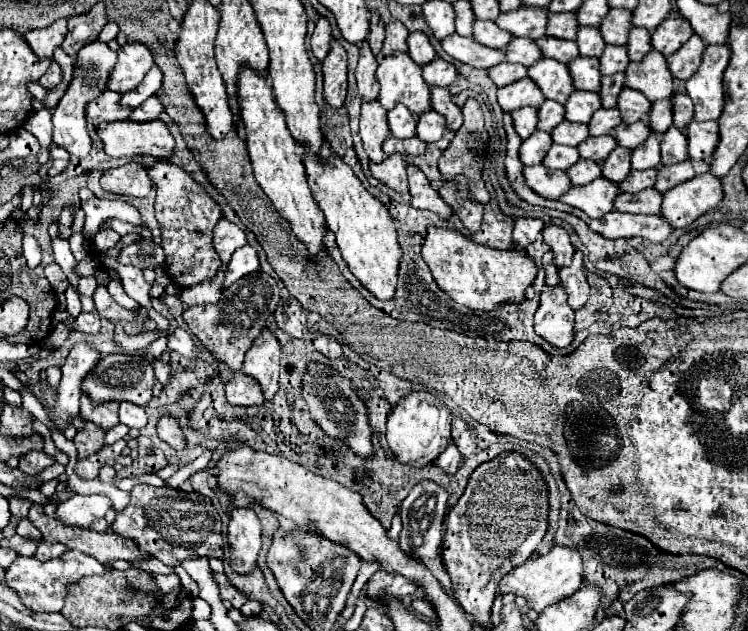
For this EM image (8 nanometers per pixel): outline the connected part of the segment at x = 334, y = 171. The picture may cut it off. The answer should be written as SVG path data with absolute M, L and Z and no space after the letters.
M303 144L303 156L309 188L325 214L329 230L335 234L341 256L369 292L373 292L379 300L389 300L397 284L401 248L397 244L395 224L389 216L387 206L367 192L363 182L355 176L353 168L339 160L339 156L319 156L311 152L309 144Z

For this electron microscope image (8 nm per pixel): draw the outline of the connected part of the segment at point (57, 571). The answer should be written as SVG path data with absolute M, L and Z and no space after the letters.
M69 550L61 558L47 560L47 562L19 556L19 560L15 560L11 564L11 568L7 570L5 580L7 580L7 586L11 586L15 592L19 592L21 602L29 610L33 610L33 612L59 612L63 608L63 600L65 600L69 582L77 582L83 576L103 576L107 572L113 572L113 570L79 550Z

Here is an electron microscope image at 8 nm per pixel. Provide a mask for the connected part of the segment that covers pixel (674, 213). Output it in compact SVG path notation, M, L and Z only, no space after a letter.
M711 172L695 176L675 188L671 188L669 192L663 194L663 210L661 216L669 220L669 224L673 228L685 228L689 224L693 224L699 216L703 216L705 212L709 212L711 208L715 208L719 204L719 200L723 200L723 188L719 184L717 176L711 176Z

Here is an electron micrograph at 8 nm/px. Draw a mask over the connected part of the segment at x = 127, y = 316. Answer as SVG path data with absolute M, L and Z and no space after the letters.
M103 284L97 286L97 290L95 290L95 294L93 294L93 300L95 300L95 304L97 304L97 312L99 312L101 318L115 320L115 322L131 322L131 324L137 322L137 316L139 316L139 310L141 310L141 308L137 308L137 310L127 310L127 308L119 306L119 304L111 298L111 294L107 292L107 288L105 288Z

